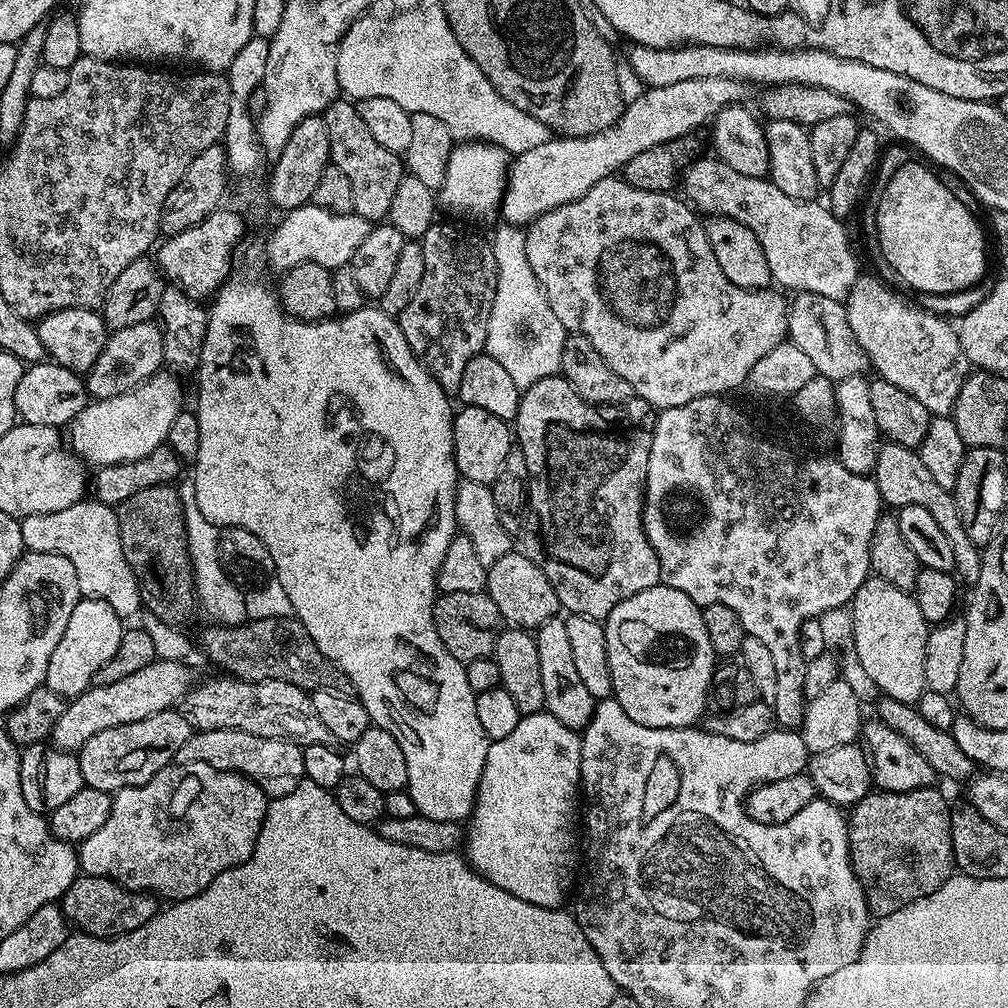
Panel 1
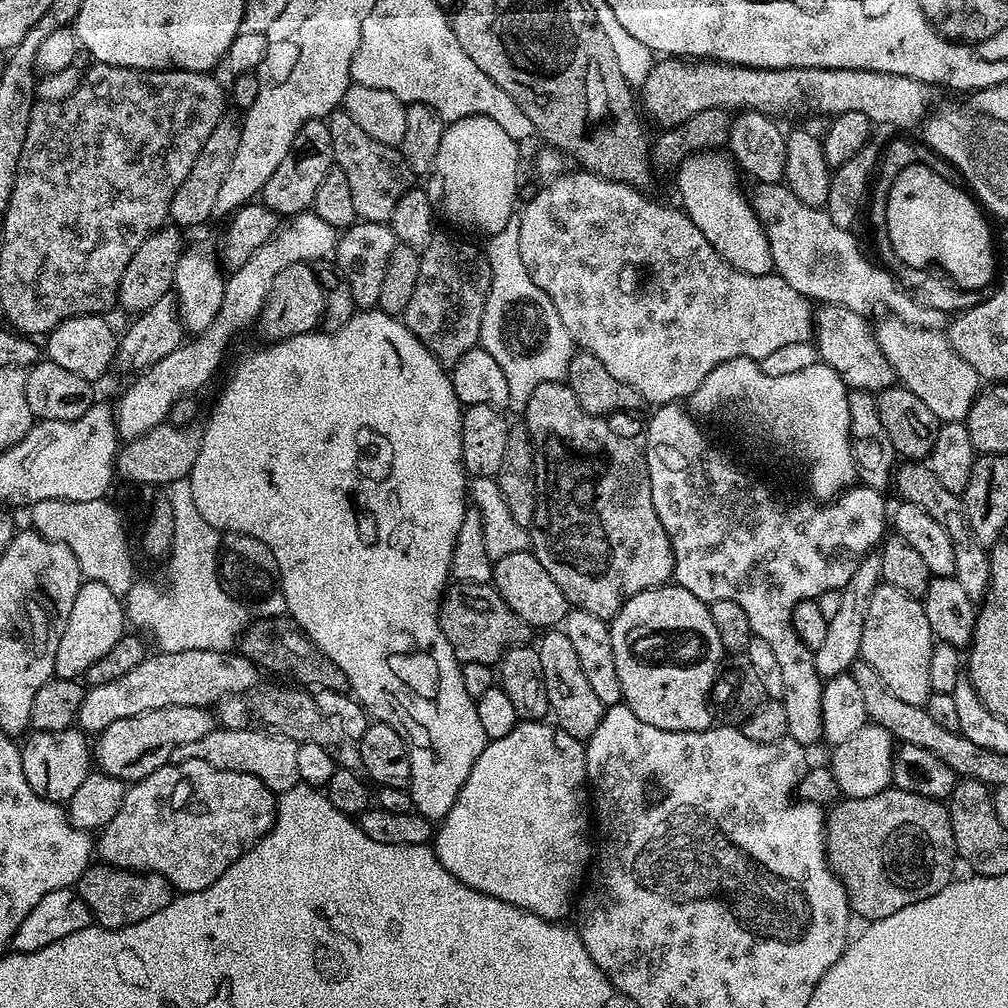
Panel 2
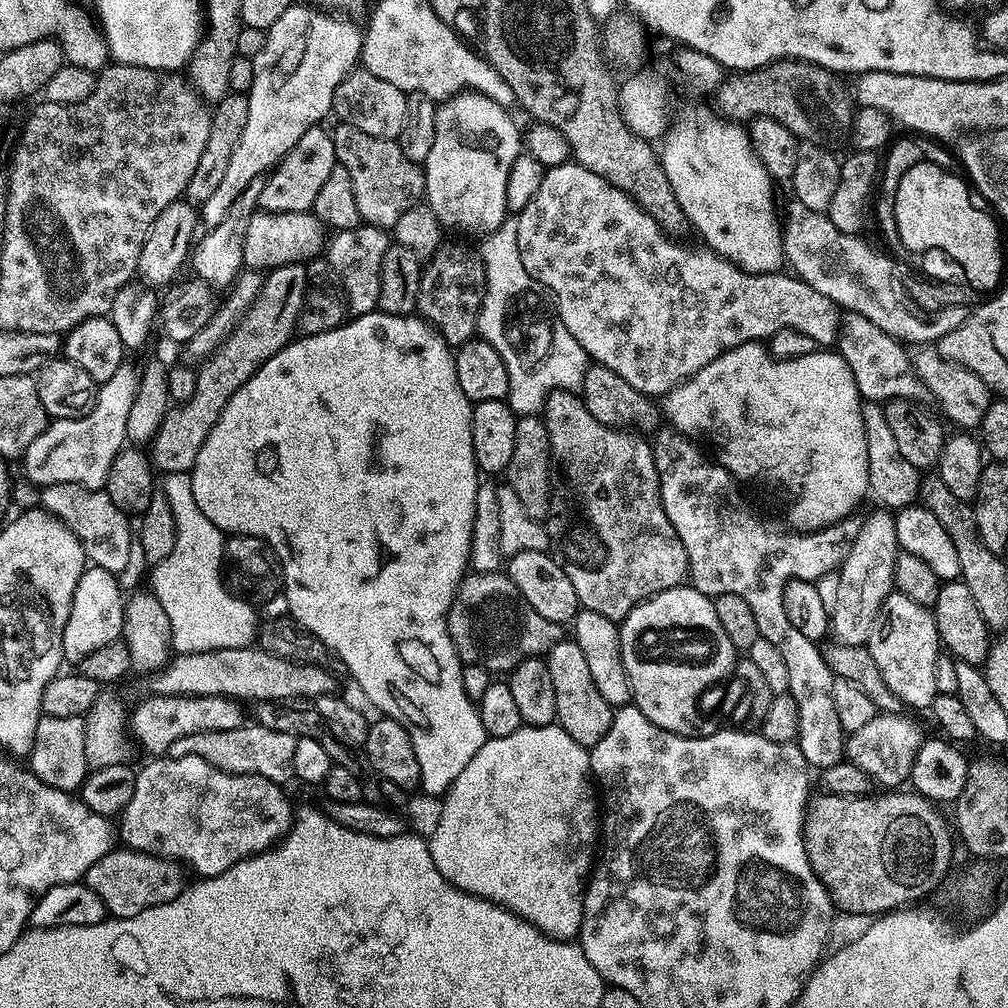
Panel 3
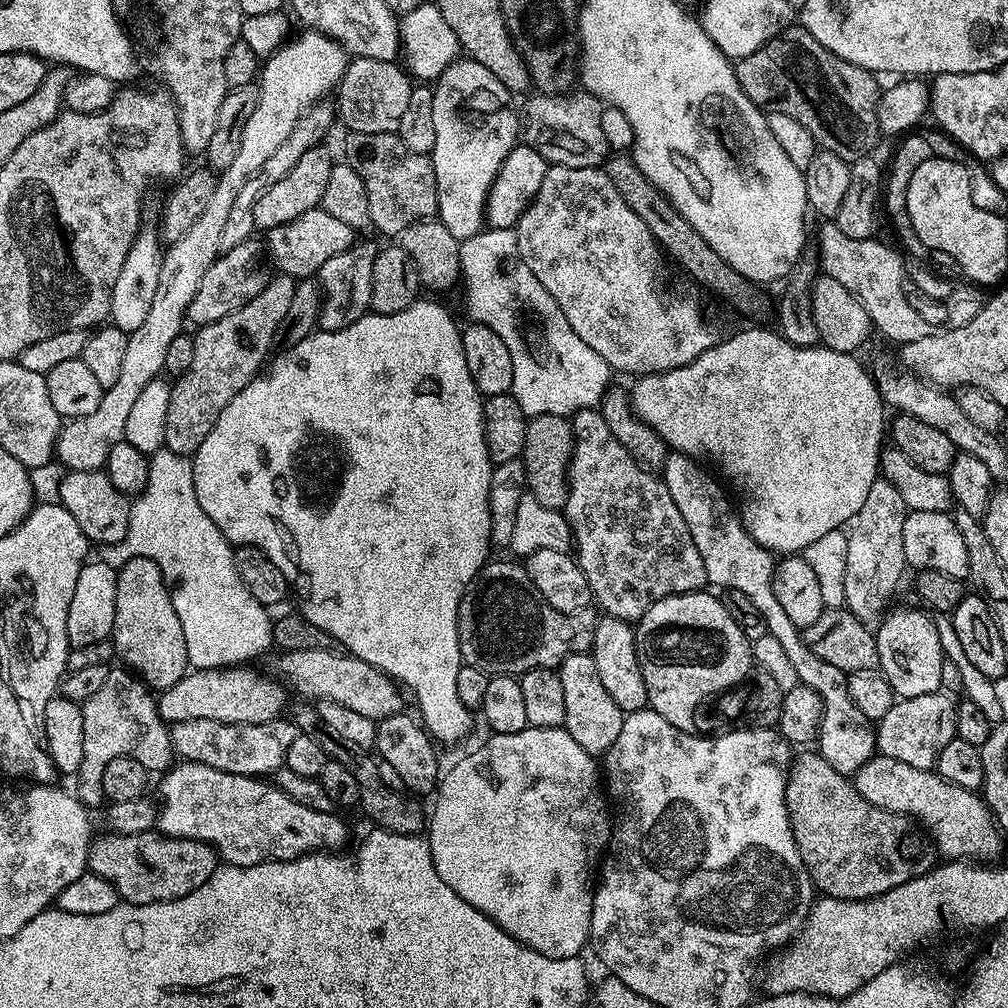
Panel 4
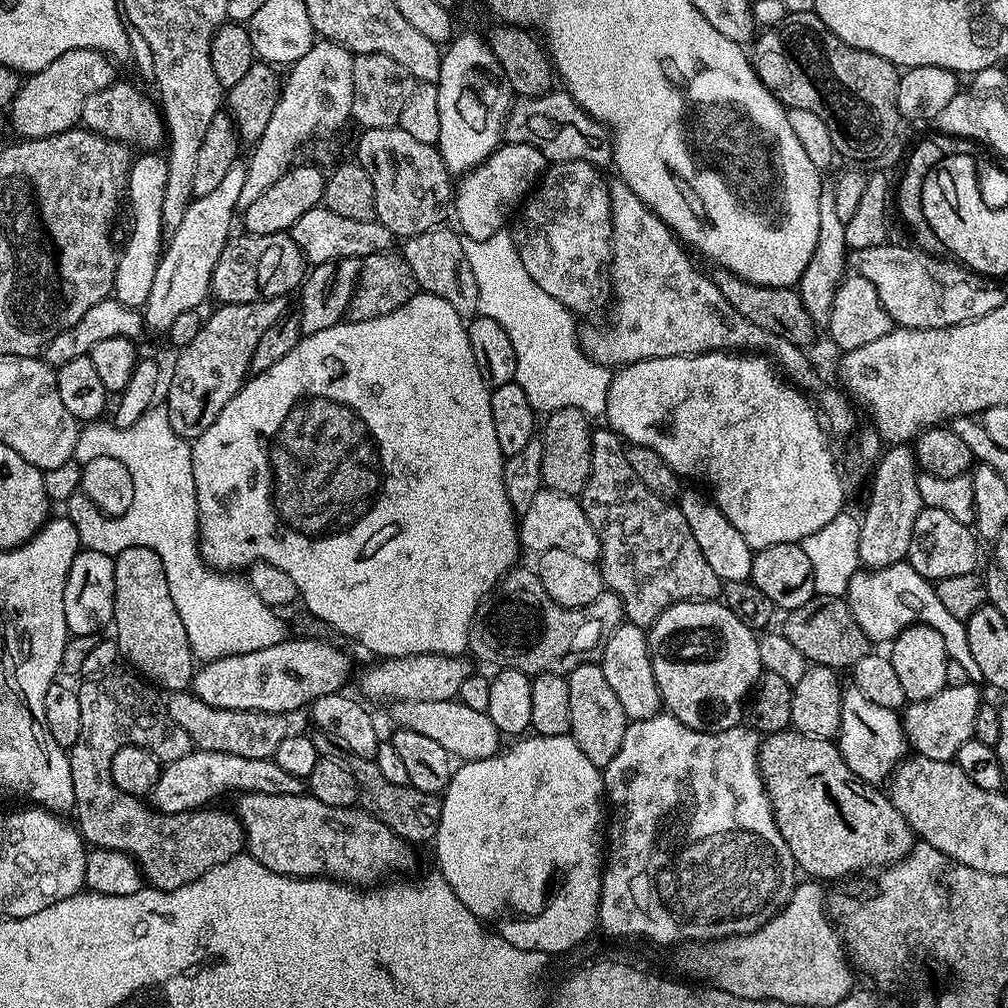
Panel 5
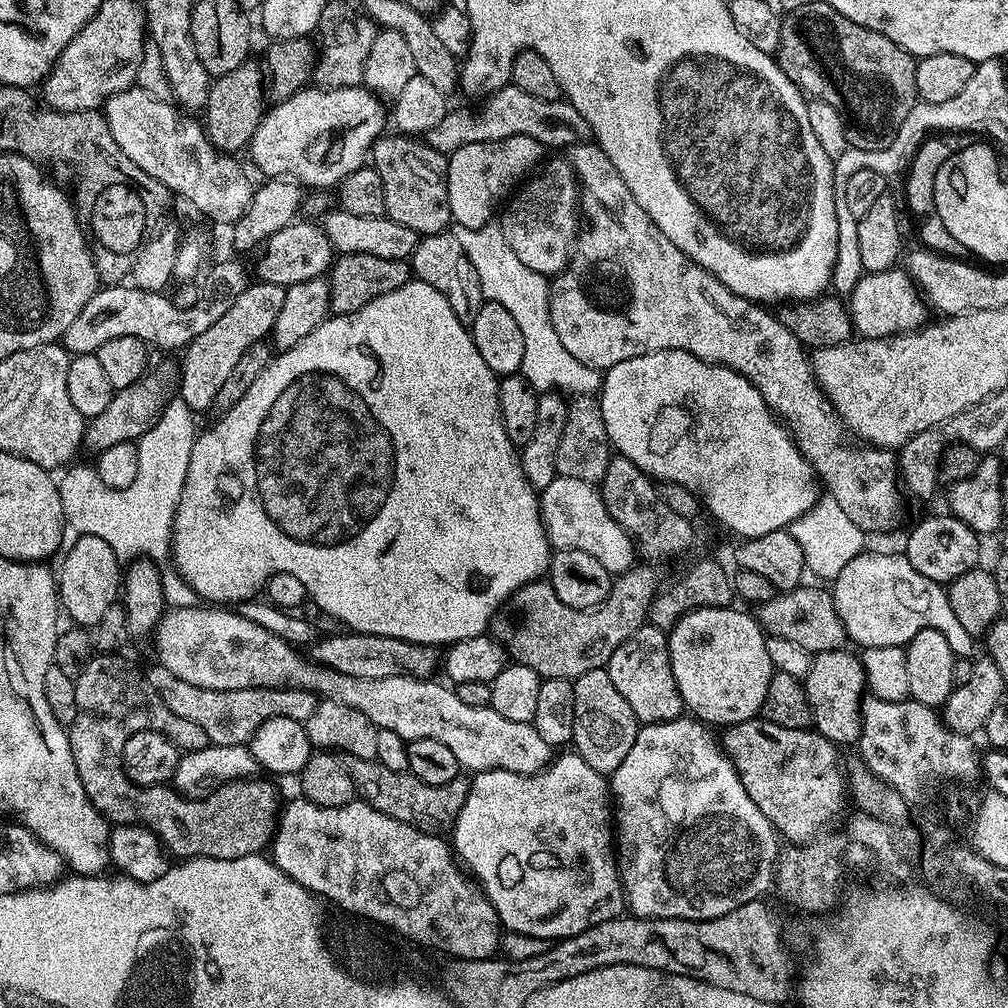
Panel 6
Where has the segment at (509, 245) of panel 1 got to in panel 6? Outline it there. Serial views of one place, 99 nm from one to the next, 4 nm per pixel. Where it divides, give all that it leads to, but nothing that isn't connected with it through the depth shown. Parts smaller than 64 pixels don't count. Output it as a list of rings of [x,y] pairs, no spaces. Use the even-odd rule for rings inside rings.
[[[495,223],[488,224],[485,228],[457,227],[454,234],[458,242],[462,242],[466,258],[470,258],[474,270],[478,270],[478,282],[482,286],[485,300],[498,302],[498,306],[508,310],[515,324],[522,330],[522,366],[519,375],[524,376],[526,382],[530,382],[530,386],[540,394],[572,392],[573,397],[593,395],[602,383],[601,373],[578,362],[578,358],[574,358],[574,354],[562,346],[550,322],[550,284],[545,276],[530,270],[526,262],[519,260],[518,254],[510,250],[506,238]]]

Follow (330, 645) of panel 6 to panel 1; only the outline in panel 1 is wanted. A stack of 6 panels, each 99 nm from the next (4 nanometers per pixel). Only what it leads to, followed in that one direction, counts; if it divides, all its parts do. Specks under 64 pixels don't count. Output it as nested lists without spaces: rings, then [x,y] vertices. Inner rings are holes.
[[[180,710],[150,714],[150,718],[142,718],[142,722],[126,722],[122,726],[102,730],[102,734],[94,734],[94,738],[90,738],[90,742],[86,742],[86,746],[82,746],[78,753],[84,783],[94,790],[106,790],[115,794],[122,788],[150,782],[150,778],[154,778],[154,774],[158,774],[158,770],[162,770],[167,764],[175,761],[176,752],[182,750],[182,746],[186,746],[193,731],[188,717]]]

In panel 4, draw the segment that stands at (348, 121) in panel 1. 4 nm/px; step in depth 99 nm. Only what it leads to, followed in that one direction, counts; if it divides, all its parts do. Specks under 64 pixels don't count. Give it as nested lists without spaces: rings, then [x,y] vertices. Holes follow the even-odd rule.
[[[348,132],[345,137],[343,159],[358,170],[358,178],[362,178],[366,186],[366,199],[370,201],[370,218],[375,231],[396,238],[406,230],[406,226],[436,216],[438,194],[431,155],[410,150],[395,132]]]

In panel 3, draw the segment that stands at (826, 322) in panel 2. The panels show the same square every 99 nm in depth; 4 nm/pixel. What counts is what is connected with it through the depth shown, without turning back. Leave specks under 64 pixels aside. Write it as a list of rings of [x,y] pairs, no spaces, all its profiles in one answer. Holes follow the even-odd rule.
[[[845,311],[840,321],[840,356],[850,366],[854,382],[861,397],[868,402],[887,402],[890,400],[914,400],[924,402],[929,399],[928,388],[920,381],[914,367],[913,357],[908,357],[909,349],[895,340],[886,330],[874,326],[870,318],[857,312]],[[908,351],[908,352],[907,352]]]

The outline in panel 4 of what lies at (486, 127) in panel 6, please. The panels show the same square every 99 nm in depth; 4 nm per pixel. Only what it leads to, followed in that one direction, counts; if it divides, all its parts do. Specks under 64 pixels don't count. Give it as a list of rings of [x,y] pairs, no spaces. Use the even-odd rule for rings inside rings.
[[[583,90],[577,91],[577,96],[532,96],[529,95],[528,101],[524,104],[524,109],[520,112],[520,137],[519,139],[534,150],[538,150],[538,154],[542,154],[542,158],[548,160],[549,165],[561,164],[567,168],[599,168],[607,161],[610,155],[608,149],[608,136],[604,133],[604,120],[600,117],[600,108],[602,109],[602,101],[596,96],[592,96],[589,92]]]

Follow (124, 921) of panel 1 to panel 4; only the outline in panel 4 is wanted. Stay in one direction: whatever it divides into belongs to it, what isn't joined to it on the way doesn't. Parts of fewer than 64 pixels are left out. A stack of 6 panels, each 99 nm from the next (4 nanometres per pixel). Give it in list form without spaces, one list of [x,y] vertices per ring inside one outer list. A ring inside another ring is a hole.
[[[156,830],[129,836],[111,835],[104,836],[101,840],[100,837],[93,839],[92,848],[88,852],[87,871],[102,877],[103,880],[109,880],[125,904],[162,904],[165,900],[177,900],[189,896],[191,892],[198,890],[198,886],[206,883],[216,873],[218,867],[216,849],[201,840],[183,840],[163,835]]]

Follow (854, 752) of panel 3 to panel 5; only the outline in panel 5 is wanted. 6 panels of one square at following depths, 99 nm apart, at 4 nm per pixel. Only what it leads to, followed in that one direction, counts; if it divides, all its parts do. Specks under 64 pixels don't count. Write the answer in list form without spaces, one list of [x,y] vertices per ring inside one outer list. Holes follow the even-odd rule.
[[[972,682],[962,686],[948,686],[929,700],[911,701],[903,709],[904,738],[915,755],[935,760],[952,760],[962,742],[973,739],[974,717],[982,703],[982,697],[976,688],[979,687]]]

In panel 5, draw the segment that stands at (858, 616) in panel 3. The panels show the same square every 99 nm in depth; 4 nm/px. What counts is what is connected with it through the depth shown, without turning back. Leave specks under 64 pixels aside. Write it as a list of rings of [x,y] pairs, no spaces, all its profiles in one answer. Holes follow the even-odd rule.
[[[908,444],[885,447],[876,466],[876,473],[872,476],[872,489],[868,492],[868,505],[860,520],[858,538],[860,564],[868,570],[899,564],[907,557],[910,534],[914,534],[914,522],[922,507],[916,485],[916,454]]]

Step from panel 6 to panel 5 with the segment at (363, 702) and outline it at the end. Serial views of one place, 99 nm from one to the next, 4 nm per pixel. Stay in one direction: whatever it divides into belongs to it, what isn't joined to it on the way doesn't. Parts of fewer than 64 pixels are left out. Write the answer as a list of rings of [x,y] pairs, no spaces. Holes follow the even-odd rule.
[[[452,699],[448,701],[410,701],[397,700],[391,705],[392,716],[395,722],[401,728],[409,728],[418,734],[426,734],[426,738],[434,738],[438,746],[442,746],[453,758],[459,758],[461,761],[481,760],[495,756],[502,748],[502,737],[494,722],[490,722],[487,712],[470,710],[470,706],[461,704],[459,700]]]

